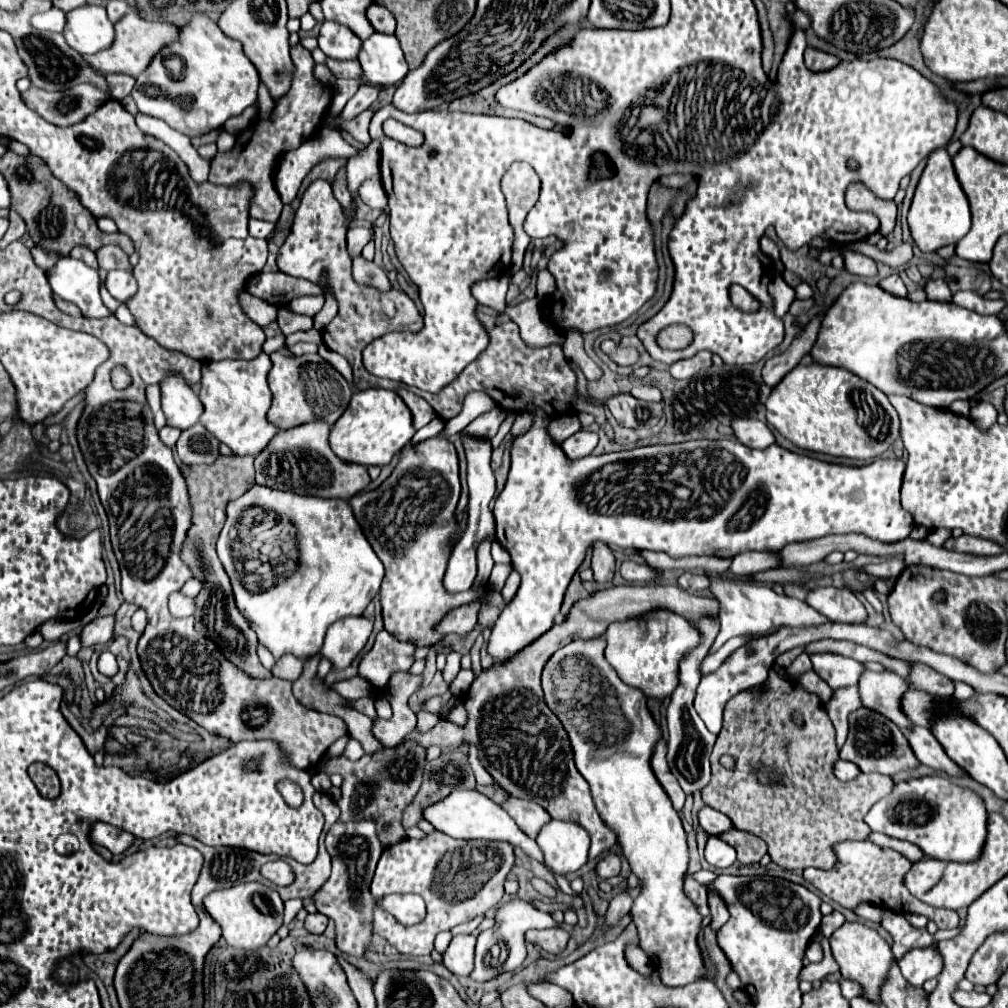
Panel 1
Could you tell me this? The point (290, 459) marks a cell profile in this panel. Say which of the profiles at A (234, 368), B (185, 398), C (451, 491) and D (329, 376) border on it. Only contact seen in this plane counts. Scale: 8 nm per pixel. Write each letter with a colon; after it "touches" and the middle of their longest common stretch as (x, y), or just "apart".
A: touches (267, 444)
B: apart
C: touches (355, 495)
D: touches (306, 423)

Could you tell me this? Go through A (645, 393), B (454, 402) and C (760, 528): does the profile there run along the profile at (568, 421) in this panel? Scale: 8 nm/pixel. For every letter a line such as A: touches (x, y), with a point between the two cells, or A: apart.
A: apart
B: touches (562, 414)
C: touches (550, 435)

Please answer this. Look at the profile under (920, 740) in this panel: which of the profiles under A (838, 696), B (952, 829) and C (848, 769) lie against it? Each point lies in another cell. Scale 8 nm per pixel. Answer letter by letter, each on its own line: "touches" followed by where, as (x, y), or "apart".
A: apart
B: touches (943, 774)
C: apart

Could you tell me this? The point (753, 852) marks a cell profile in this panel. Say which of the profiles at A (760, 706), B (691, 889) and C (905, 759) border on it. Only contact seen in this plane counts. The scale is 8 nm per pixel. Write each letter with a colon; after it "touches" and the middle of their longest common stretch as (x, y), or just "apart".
A: touches (755, 835)
B: apart
C: apart

